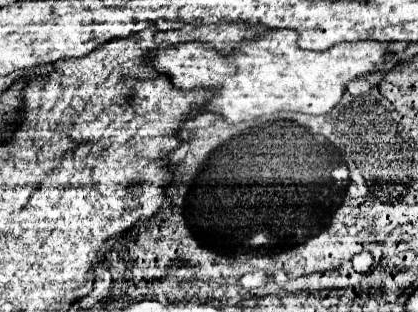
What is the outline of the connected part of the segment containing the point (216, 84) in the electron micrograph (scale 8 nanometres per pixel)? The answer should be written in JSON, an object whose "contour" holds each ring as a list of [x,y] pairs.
{"contour":[[[272,29],[256,41],[238,45],[228,57],[216,53],[210,45],[182,43],[170,49],[158,49],[152,55],[152,65],[180,89],[212,89],[214,99],[204,105],[204,111],[220,113],[228,123],[240,123],[276,111],[328,113],[340,103],[350,81],[382,71],[386,55],[390,55],[388,43],[380,41],[338,43],[322,53],[304,51],[298,47],[298,31]]]}

